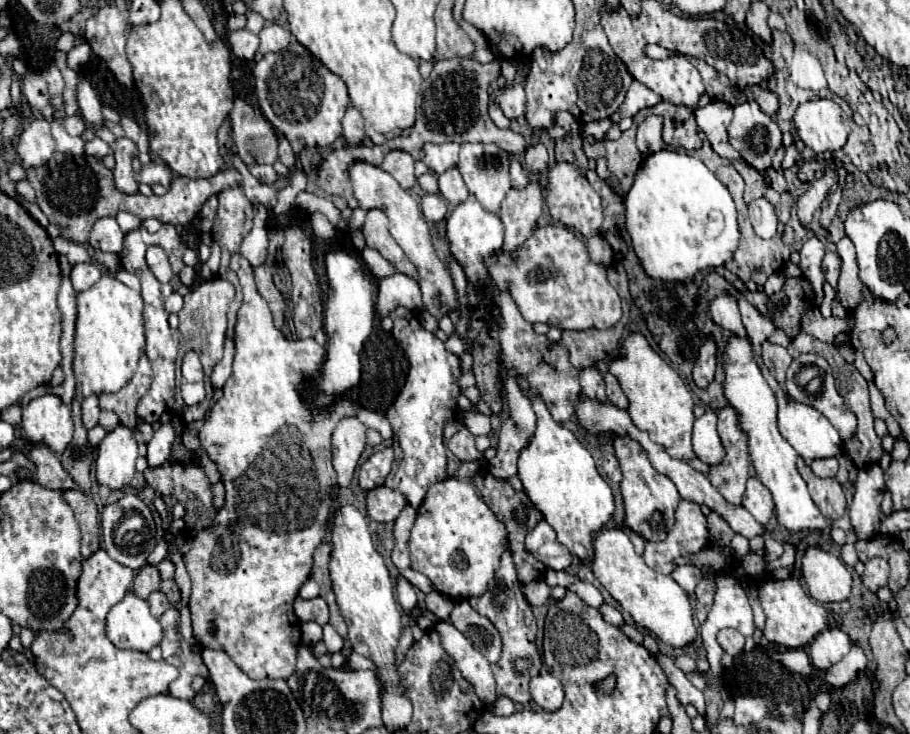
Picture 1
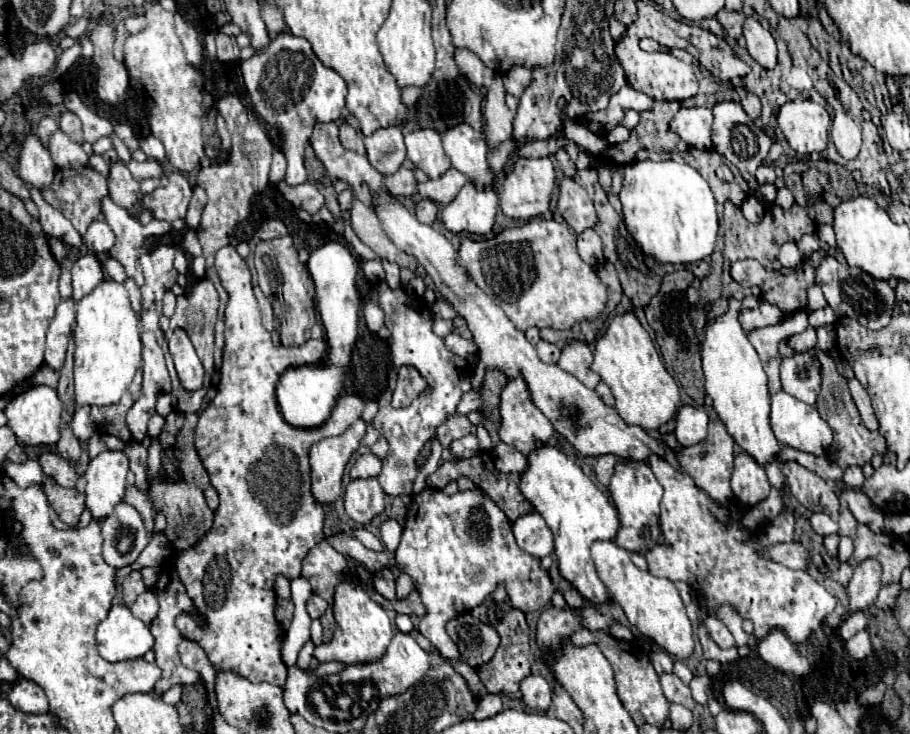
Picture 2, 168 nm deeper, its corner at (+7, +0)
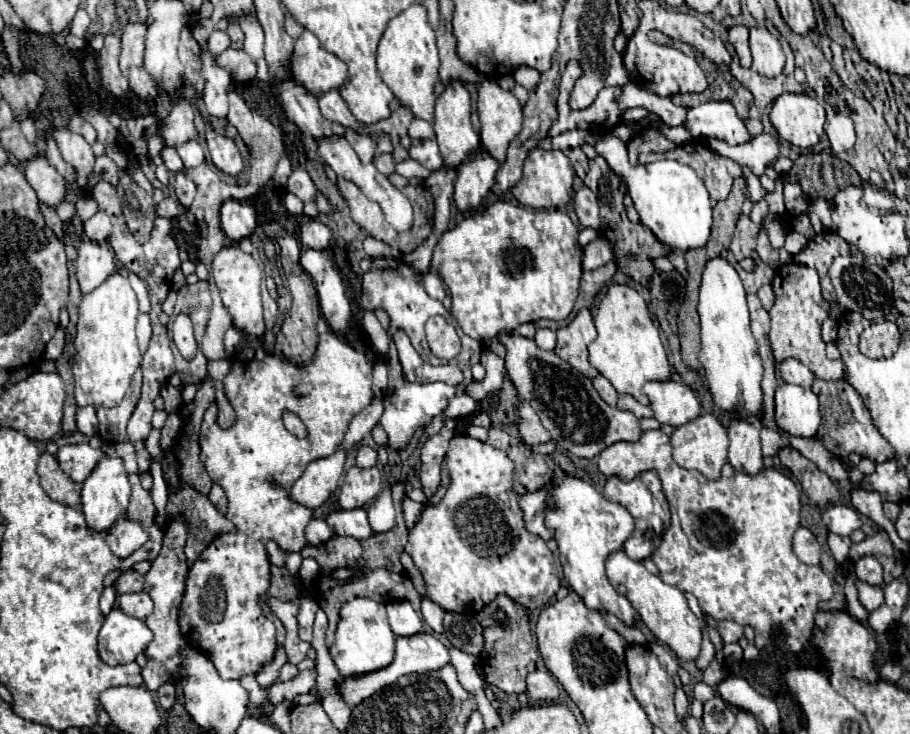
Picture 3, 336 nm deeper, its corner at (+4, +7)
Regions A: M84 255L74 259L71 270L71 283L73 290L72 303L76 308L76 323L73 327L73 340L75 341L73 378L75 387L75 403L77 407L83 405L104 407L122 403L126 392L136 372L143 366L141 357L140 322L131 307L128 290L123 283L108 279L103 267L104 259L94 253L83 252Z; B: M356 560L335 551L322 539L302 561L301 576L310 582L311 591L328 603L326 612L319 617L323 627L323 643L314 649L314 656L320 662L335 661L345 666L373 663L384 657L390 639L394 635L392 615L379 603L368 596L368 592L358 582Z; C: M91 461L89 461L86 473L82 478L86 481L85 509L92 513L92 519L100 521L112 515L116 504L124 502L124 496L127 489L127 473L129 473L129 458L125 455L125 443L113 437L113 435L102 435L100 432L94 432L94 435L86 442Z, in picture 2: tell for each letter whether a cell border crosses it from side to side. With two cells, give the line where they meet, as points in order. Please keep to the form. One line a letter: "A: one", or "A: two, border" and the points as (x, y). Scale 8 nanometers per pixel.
A: two, border (106, 277), (90, 292), (73, 303)
B: two, border (357, 579), (342, 580), (334, 588), (332, 615), (336, 625), (331, 639), (323, 642)
C: two, border (122, 450), (103, 450), (91, 458)

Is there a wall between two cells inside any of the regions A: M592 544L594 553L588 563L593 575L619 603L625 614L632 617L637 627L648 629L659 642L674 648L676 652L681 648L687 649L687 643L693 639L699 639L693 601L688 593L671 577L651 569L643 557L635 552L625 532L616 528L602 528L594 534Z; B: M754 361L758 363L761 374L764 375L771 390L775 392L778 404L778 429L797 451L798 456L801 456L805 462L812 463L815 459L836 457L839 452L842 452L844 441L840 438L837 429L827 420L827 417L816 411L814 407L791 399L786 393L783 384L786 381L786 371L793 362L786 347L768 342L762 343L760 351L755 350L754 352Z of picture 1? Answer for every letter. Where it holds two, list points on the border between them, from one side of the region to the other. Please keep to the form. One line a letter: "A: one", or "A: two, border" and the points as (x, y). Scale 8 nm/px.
A: one
B: two, border (760, 350), (764, 365), (782, 385)

